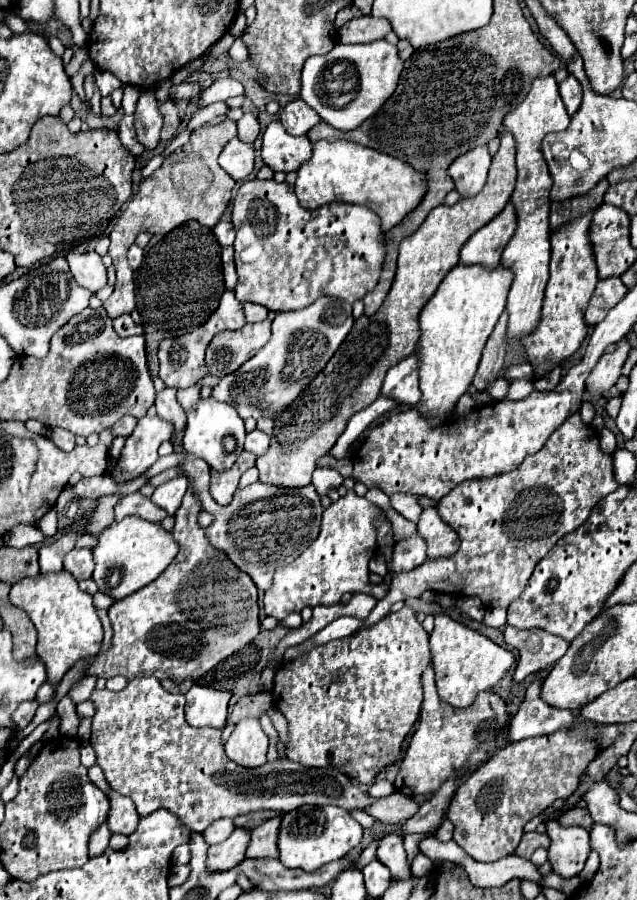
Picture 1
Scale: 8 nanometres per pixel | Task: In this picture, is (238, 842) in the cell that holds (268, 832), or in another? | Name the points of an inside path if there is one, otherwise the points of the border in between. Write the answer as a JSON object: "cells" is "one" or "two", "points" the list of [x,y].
{"cells":"two","points":[[245,858],[245,853],[248,849],[251,840],[251,831]]}

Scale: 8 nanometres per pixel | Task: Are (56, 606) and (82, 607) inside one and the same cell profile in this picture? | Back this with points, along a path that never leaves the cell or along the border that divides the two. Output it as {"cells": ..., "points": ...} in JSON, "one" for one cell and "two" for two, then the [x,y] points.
{"cells":"one","points":[[69,611]]}

